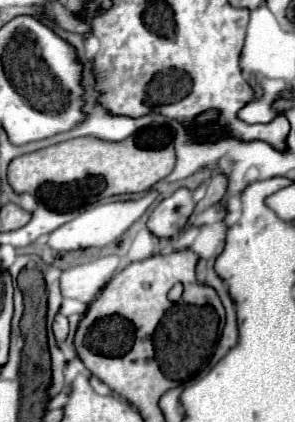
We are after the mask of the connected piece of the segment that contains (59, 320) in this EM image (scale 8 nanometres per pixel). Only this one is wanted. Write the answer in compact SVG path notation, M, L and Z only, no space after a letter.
M57 313L55 317L55 323L53 323L53 335L55 335L55 341L57 343L63 343L67 339L67 333L69 333L69 323L67 323L67 317Z

